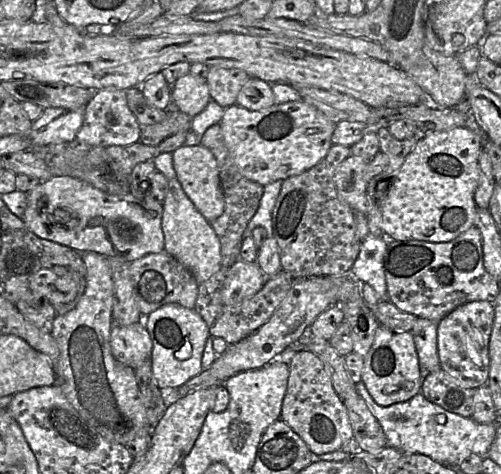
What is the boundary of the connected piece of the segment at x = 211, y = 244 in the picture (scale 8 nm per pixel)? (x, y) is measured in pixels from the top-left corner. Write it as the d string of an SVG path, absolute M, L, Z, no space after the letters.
M173 179L164 201L162 230L165 251L182 263L200 284L222 268L221 244L211 223L198 211L184 192L179 180Z

